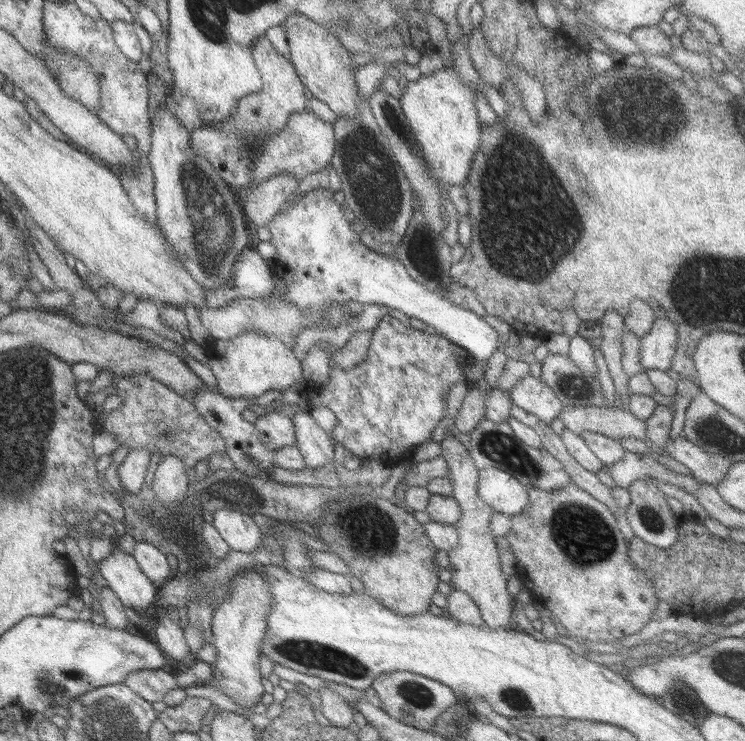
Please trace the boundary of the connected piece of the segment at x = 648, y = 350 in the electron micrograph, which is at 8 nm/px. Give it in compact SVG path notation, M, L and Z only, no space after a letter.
M661 318L653 320L649 332L639 337L637 360L641 372L649 370L666 372L675 353L675 341L677 341L677 328L673 322Z

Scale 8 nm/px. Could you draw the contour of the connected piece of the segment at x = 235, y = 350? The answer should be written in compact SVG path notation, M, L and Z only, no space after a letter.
M253 330L241 332L227 340L213 339L202 349L209 359L207 367L215 377L218 392L231 399L251 399L267 390L282 391L302 378L300 361L289 347L273 336L265 336Z

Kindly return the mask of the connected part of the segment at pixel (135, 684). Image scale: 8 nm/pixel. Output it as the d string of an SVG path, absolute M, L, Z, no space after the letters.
M170 668L141 669L129 672L123 679L123 684L146 702L162 701L168 690L177 687L174 670Z

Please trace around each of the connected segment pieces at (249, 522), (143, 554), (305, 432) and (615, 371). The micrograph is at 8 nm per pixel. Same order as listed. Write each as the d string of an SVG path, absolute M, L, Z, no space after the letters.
M217 509L212 514L210 525L235 552L251 553L260 543L261 530L249 515L229 509Z
M137 541L130 554L141 573L155 586L158 586L170 576L165 555L148 542Z
M308 409L294 413L290 420L295 434L294 447L301 453L304 466L315 469L333 462L331 436L313 420Z
M613 310L603 312L601 320L597 322L601 332L595 344L605 360L607 372L613 381L614 392L617 392L617 396L626 402L629 397L629 391L627 391L629 377L623 373L620 365L621 334L624 332L623 319L623 315Z

